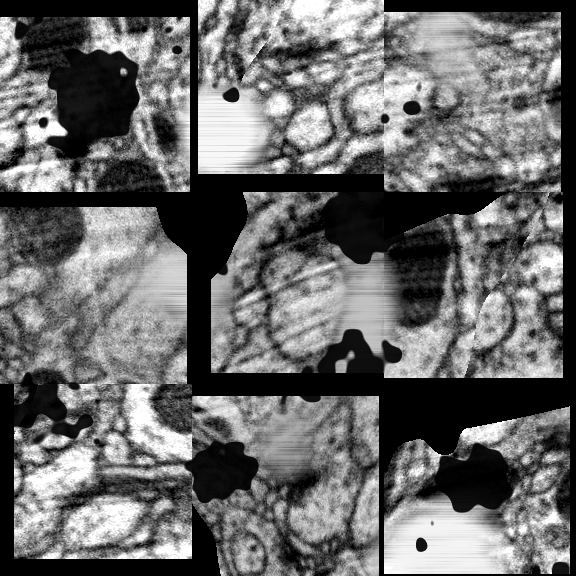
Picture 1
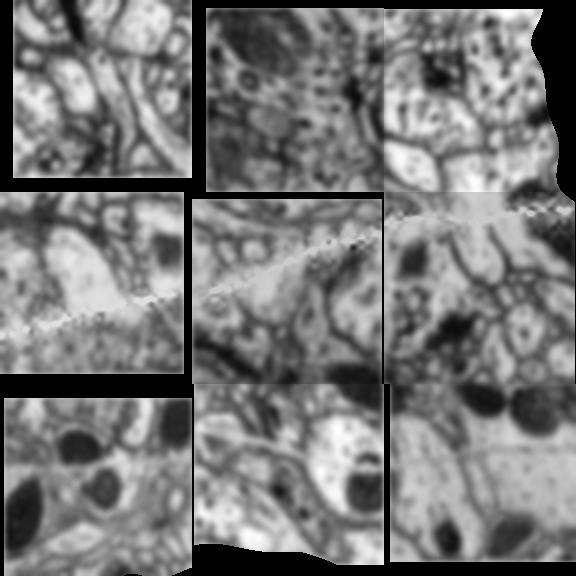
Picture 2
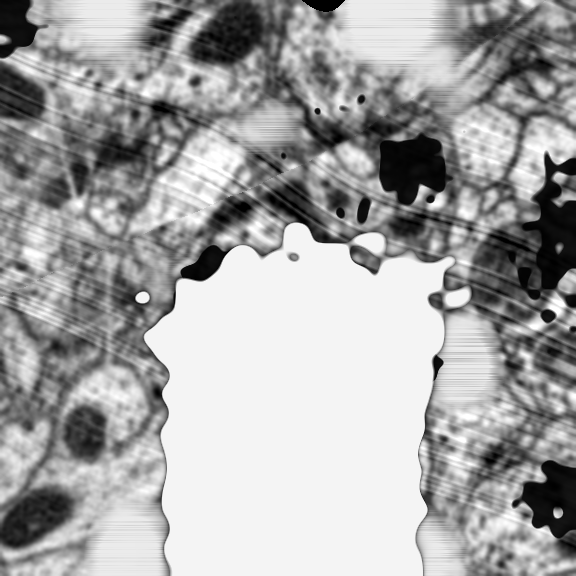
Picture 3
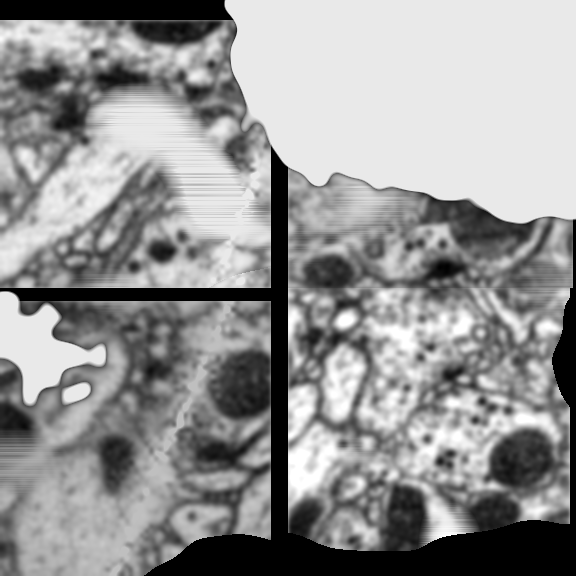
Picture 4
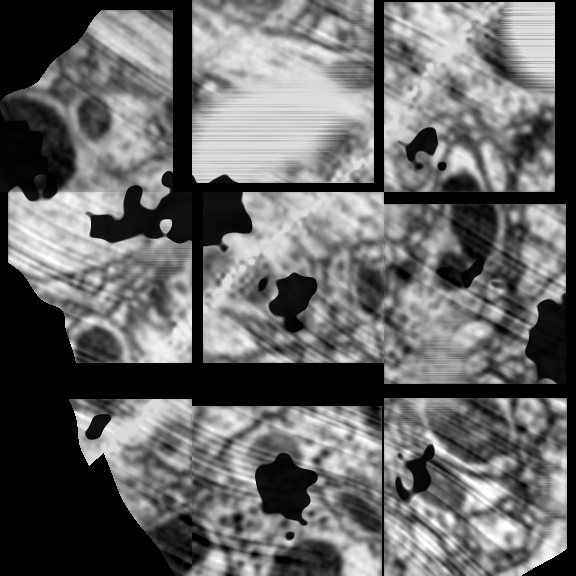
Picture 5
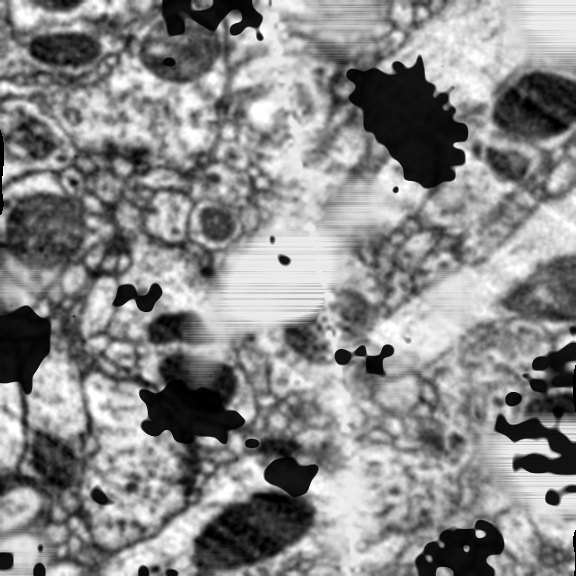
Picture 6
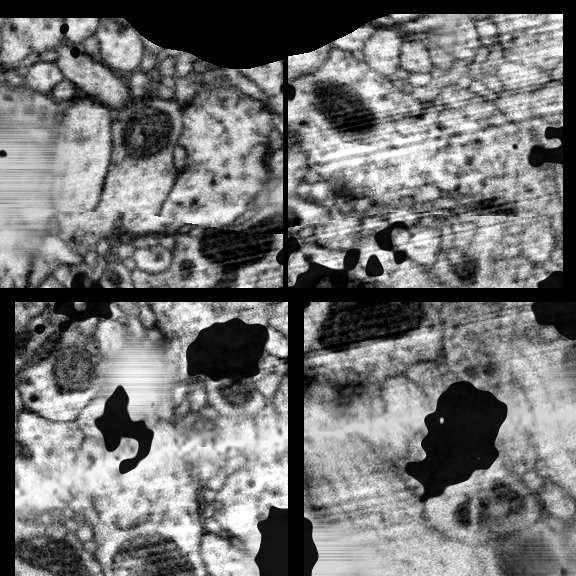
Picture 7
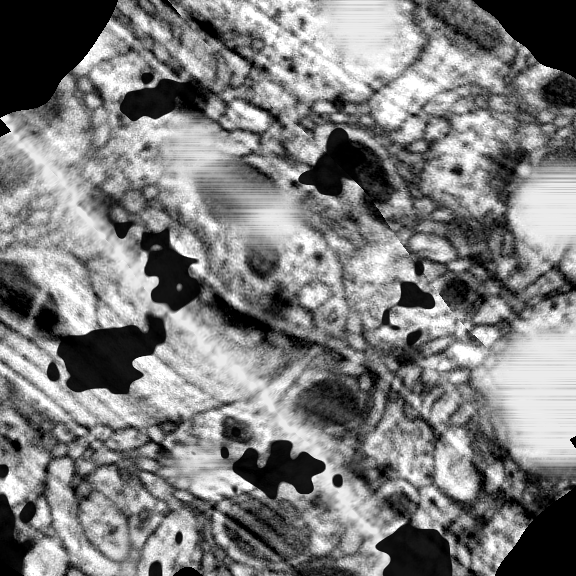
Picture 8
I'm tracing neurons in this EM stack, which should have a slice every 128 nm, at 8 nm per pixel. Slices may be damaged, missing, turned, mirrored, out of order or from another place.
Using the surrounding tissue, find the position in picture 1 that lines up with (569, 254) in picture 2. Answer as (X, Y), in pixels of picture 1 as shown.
(442, 261)

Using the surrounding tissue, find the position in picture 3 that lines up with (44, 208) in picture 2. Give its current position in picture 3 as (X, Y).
(274, 100)

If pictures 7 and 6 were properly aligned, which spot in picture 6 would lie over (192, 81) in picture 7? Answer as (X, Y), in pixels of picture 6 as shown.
(95, 530)

